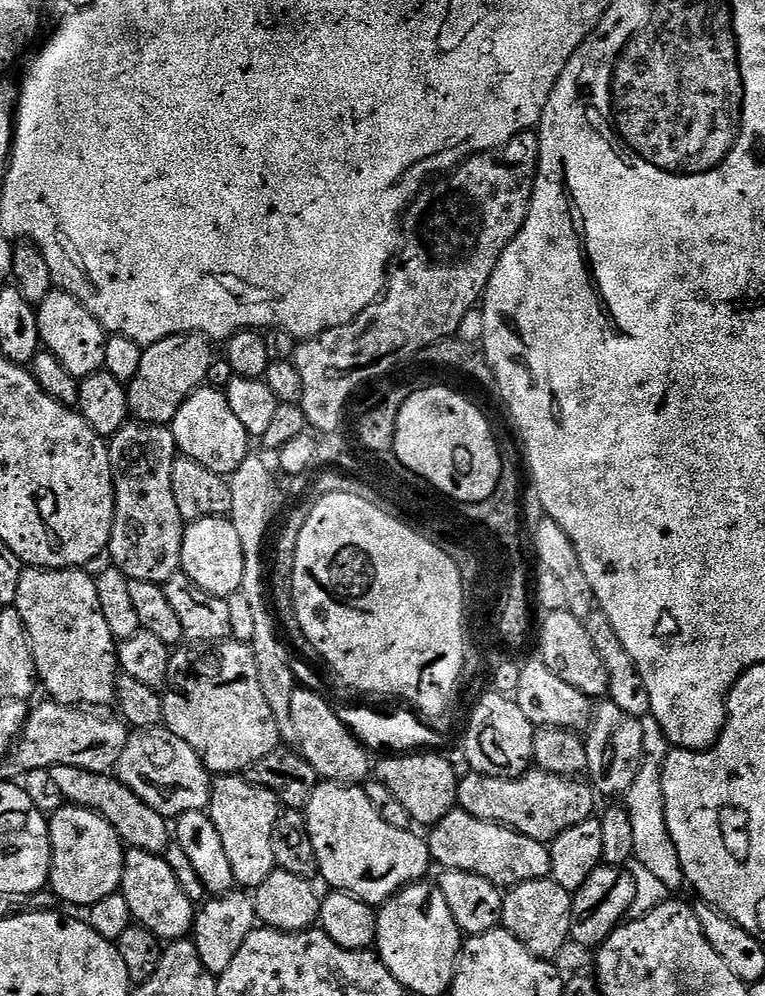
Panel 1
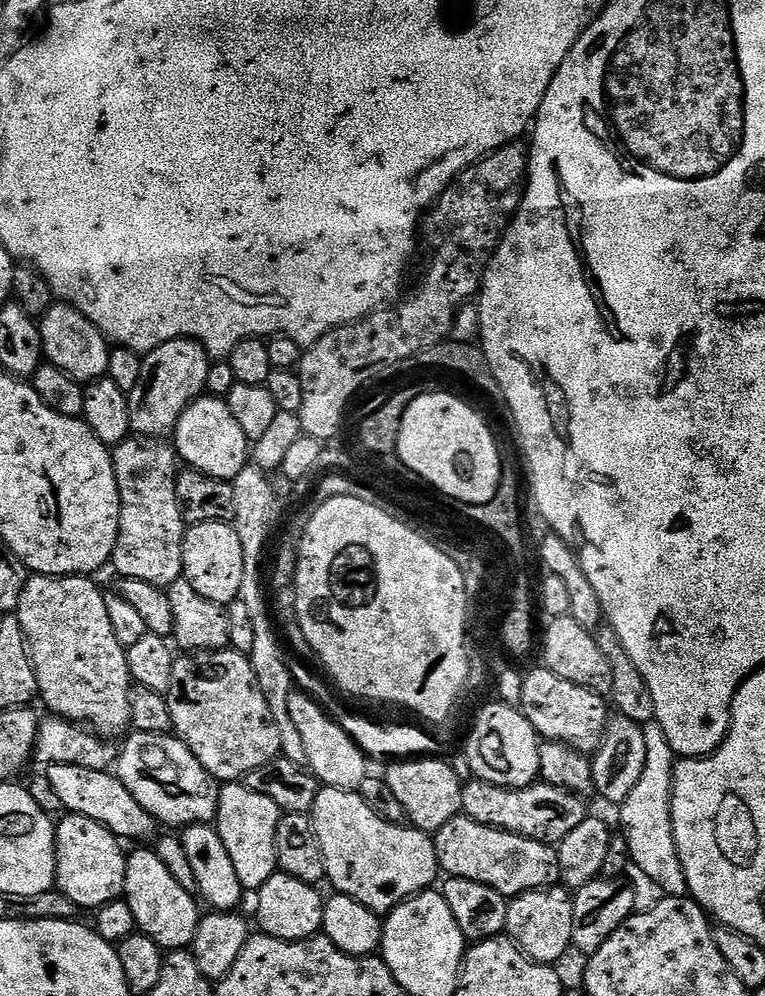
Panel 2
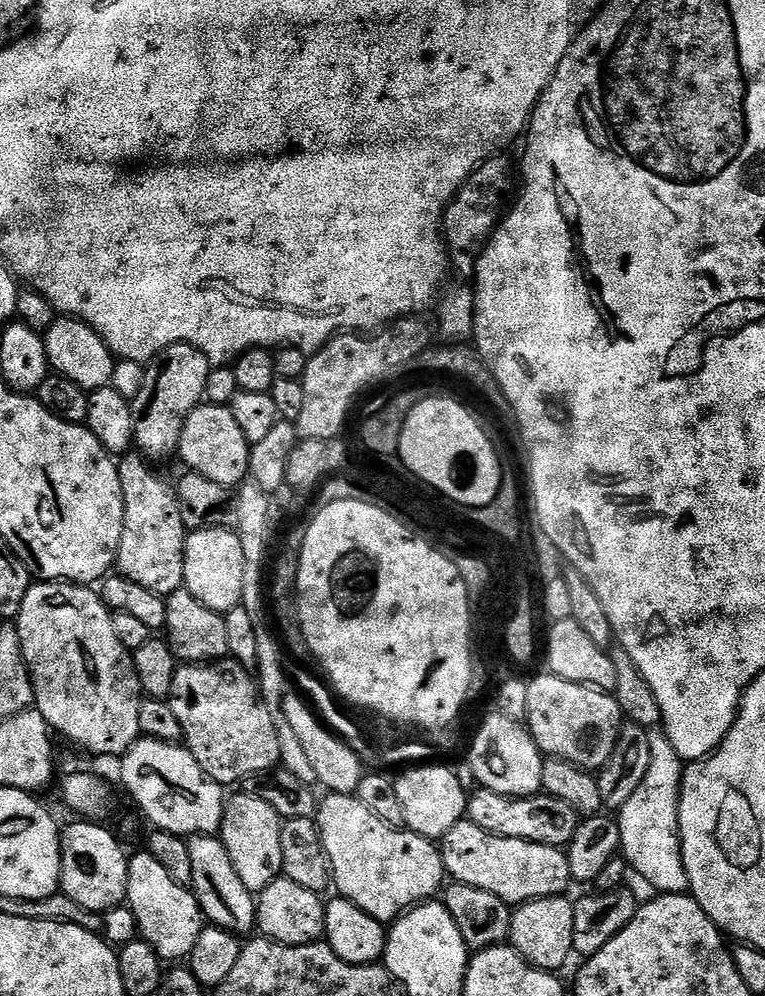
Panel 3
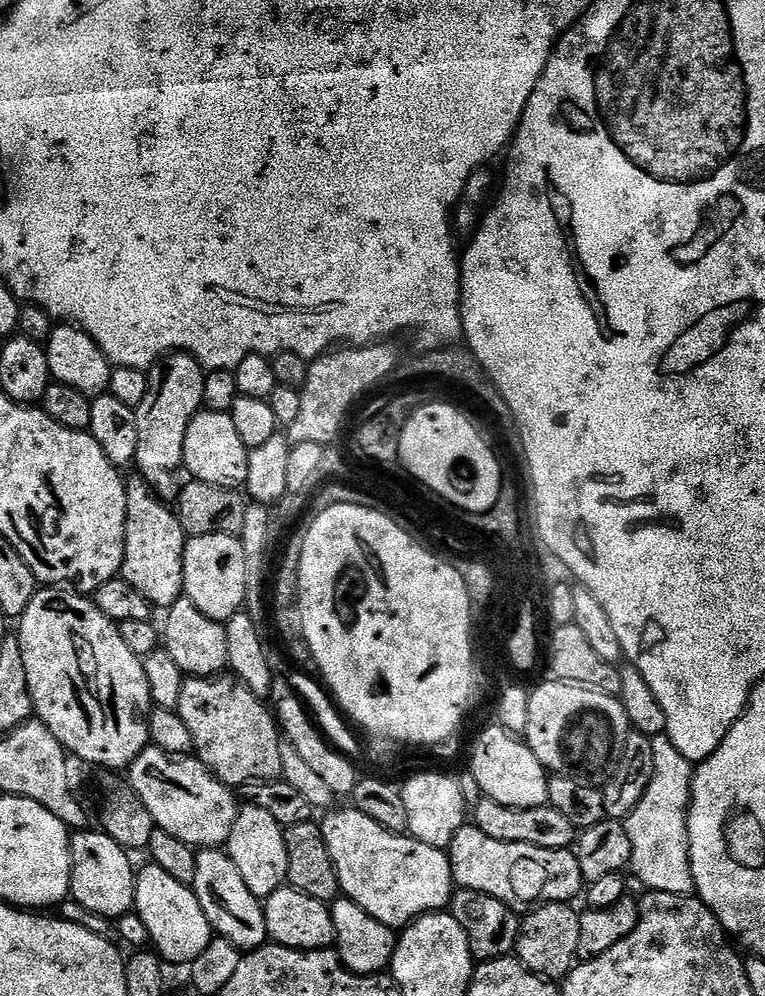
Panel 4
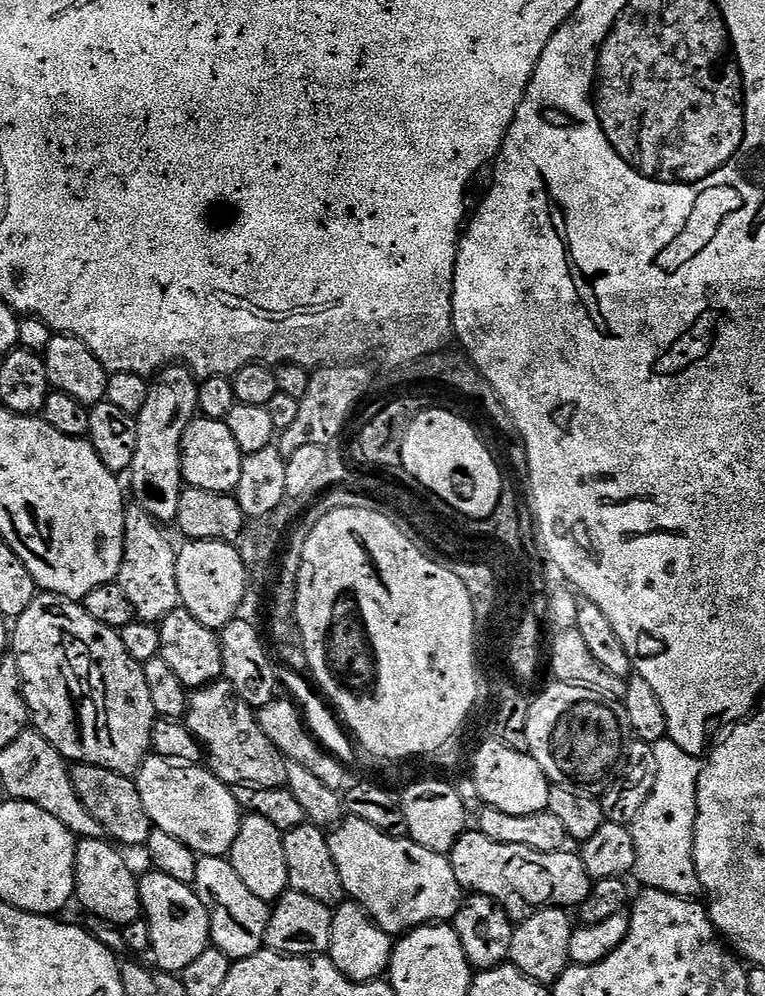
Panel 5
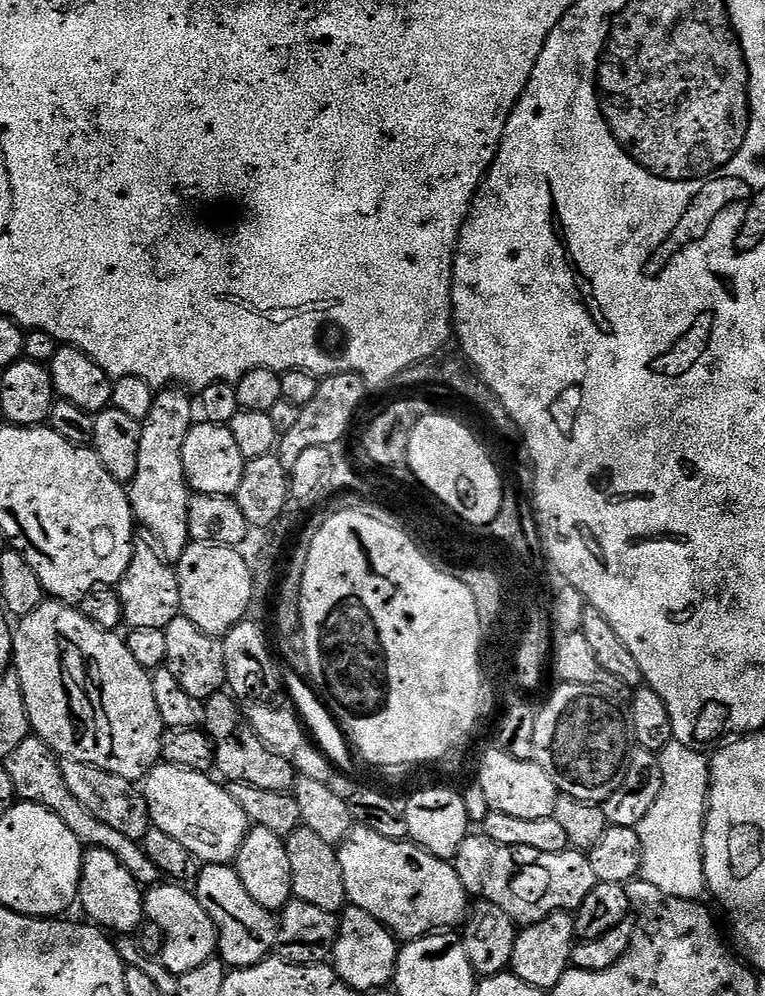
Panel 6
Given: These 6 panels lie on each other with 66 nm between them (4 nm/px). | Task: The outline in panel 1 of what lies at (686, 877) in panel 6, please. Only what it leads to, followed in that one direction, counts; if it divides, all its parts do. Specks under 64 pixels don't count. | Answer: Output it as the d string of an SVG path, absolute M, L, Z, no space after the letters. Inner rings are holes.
M650 714L641 716L642 722L642 766L638 770L638 778L634 778L634 786L626 794L626 807L630 814L630 822L634 825L634 858L652 871L669 890L685 887L686 881L682 862L678 858L678 846L674 846L674 838L670 838L670 830L666 826L666 806L662 798L662 766L666 762L670 745L662 726Z

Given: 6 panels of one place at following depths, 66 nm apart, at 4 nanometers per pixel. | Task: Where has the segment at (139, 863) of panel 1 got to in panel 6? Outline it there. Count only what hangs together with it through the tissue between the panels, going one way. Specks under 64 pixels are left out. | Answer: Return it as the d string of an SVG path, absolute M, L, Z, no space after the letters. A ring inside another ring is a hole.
M161 882L151 885L144 892L144 914L149 924L156 924L164 935L164 948L158 957L166 968L181 977L190 974L190 970L198 970L202 962L213 959L218 952L216 927L202 910L202 902L198 902L195 891L175 882Z

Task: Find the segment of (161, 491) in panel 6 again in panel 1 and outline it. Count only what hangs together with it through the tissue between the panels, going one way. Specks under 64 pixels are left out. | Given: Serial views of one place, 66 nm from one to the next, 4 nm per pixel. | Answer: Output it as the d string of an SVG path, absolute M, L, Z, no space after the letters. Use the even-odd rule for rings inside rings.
M183 332L162 342L154 342L144 348L138 374L126 387L129 413L142 424L171 425L182 402L208 383L210 366L214 359L213 341L198 332Z

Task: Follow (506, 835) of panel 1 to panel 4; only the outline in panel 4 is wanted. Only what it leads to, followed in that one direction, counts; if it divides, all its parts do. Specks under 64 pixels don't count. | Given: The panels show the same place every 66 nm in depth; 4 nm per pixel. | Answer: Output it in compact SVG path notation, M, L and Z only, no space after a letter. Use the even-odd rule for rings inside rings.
M471 822L454 834L446 851L452 867L452 882L457 889L469 888L490 894L490 898L498 898L498 902L506 902L506 906L517 910L531 910L541 904L567 904L575 901L575 896L586 888L575 851L498 842L498 838L482 834Z

